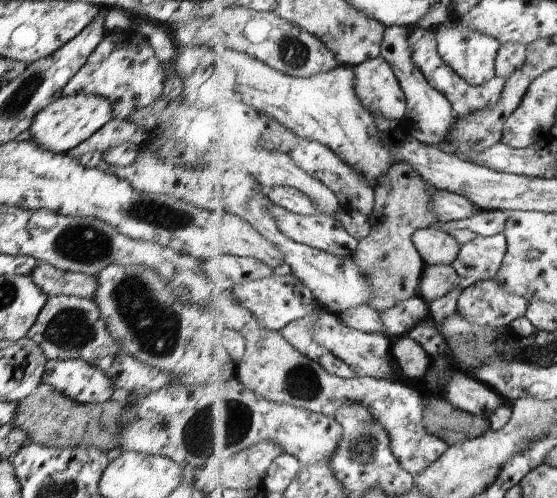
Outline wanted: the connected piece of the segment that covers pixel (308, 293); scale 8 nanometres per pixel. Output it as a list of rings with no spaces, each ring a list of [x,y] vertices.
[[[293,272],[289,275],[274,275],[265,279],[246,281],[235,285],[237,301],[249,308],[269,329],[281,331],[291,322],[301,319],[320,308],[319,302],[307,284]]]

